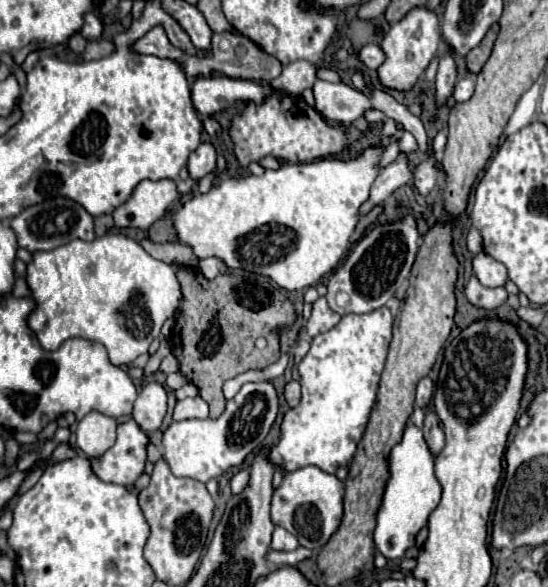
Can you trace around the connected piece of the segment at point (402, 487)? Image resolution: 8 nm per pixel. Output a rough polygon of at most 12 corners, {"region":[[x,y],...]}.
{"region":[[407,422],[389,454],[375,548],[397,560],[443,490],[423,430]]}

